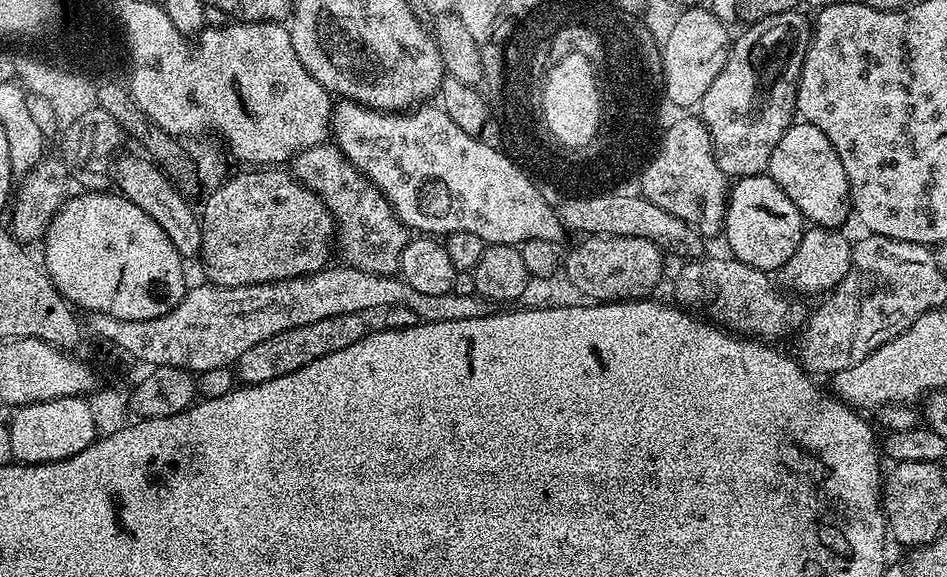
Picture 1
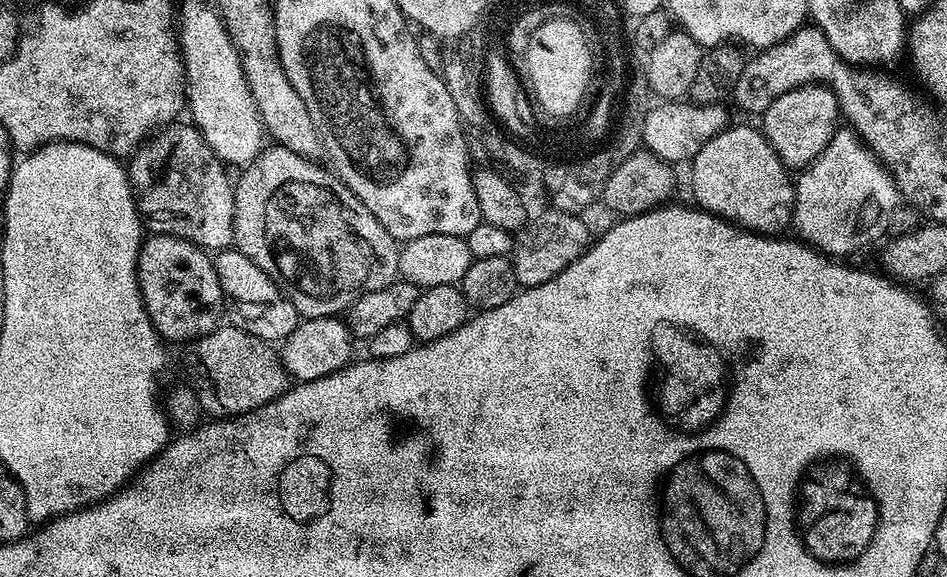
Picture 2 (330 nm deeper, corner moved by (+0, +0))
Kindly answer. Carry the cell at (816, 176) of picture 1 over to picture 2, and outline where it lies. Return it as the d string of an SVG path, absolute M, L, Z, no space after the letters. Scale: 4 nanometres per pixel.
M815 82L802 84L770 102L762 114L762 131L784 165L792 170L803 170L822 154L822 150L826 150L840 119L840 104L835 93L827 84Z

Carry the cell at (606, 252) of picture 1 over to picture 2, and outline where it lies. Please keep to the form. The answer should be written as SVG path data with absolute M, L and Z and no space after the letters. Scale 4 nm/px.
M547 210L541 212L537 220L532 218L527 221L510 253L516 283L521 289L542 286L542 282L550 282L550 278L562 274L562 270L570 266L570 262L577 260L588 249L590 243L589 230L579 215Z

